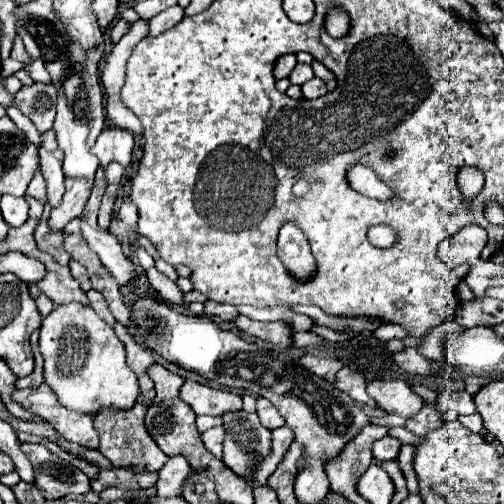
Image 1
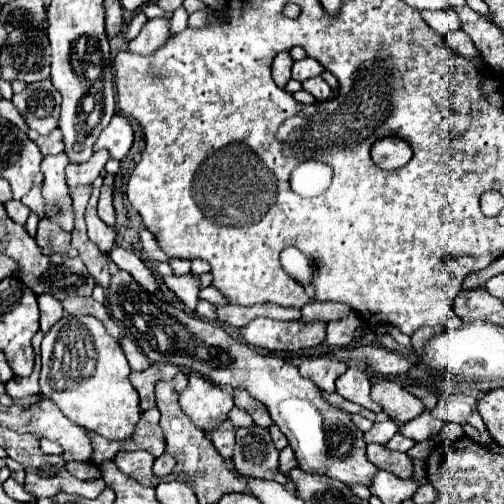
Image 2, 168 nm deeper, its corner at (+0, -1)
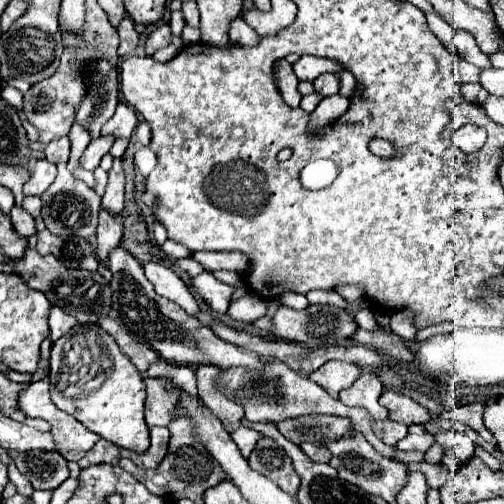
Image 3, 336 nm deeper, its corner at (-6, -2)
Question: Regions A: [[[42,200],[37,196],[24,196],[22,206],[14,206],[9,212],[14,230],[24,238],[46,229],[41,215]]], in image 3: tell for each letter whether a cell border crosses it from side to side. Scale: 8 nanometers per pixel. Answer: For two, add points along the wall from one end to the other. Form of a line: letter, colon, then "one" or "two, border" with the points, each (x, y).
A: two, border (22, 206), (33, 219), (37, 231)

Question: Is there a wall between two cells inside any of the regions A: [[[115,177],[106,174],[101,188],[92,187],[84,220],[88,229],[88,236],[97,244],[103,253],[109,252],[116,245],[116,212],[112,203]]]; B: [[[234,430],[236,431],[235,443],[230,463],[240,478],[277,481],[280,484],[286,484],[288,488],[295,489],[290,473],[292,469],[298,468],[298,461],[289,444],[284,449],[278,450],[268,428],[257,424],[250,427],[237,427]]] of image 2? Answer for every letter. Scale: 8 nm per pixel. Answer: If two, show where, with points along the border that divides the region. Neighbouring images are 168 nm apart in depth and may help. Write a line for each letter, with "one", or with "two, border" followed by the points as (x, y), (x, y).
A: two, border (100, 189), (97, 200), (97, 215), (109, 226), (113, 227)
B: two, border (280, 450), (277, 469), (286, 478), (287, 484)

